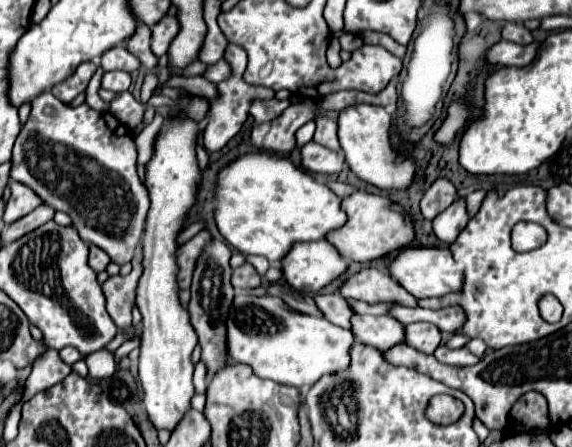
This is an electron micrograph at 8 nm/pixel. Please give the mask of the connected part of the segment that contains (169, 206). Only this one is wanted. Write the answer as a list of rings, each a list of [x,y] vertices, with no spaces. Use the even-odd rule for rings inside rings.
[[[184,91],[174,99],[164,129],[156,135],[154,155],[146,163],[144,185],[150,195],[150,211],[146,217],[146,229],[142,235],[142,267],[144,273],[136,287],[136,307],[142,315],[142,337],[140,337],[140,359],[138,359],[138,379],[144,391],[144,407],[148,419],[156,429],[174,429],[178,421],[190,407],[194,395],[192,371],[194,365],[190,355],[198,343],[192,329],[188,309],[178,297],[178,235],[190,221],[192,207],[198,203],[202,189],[202,169],[196,159],[198,145],[198,121],[184,115],[184,107],[190,103],[192,95]]]

